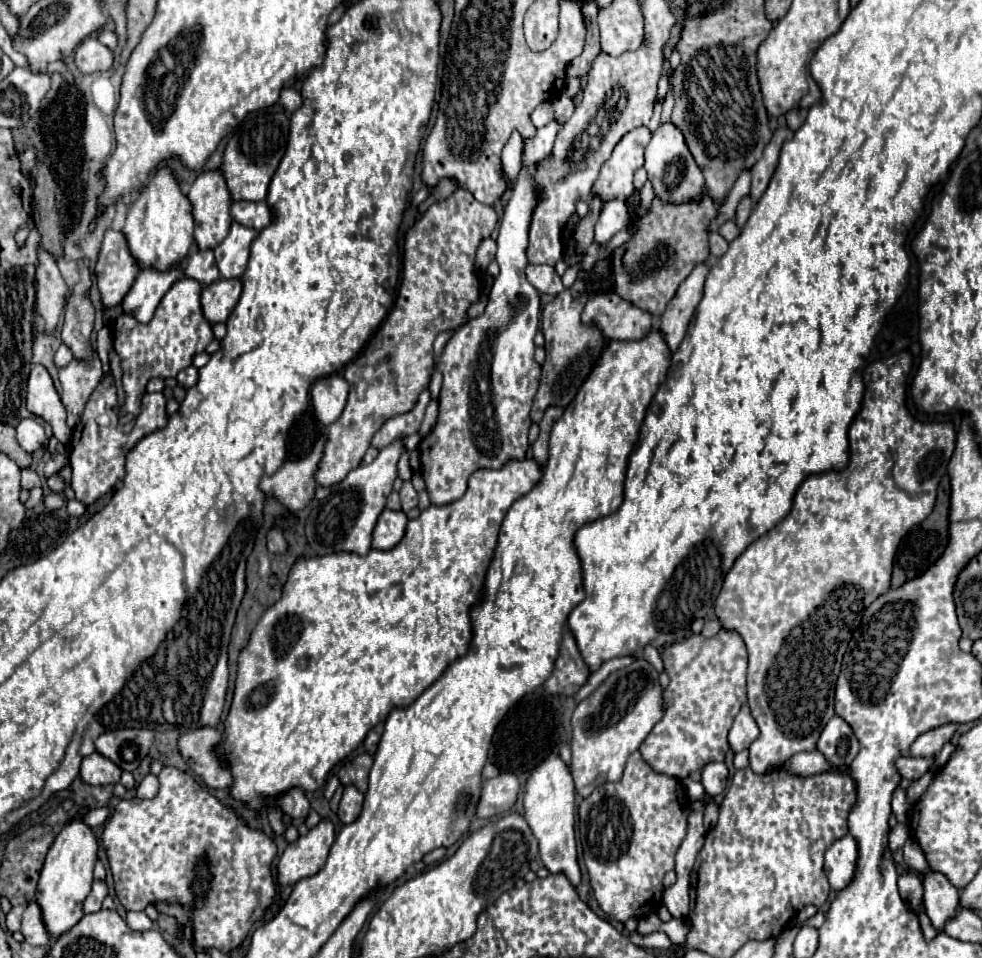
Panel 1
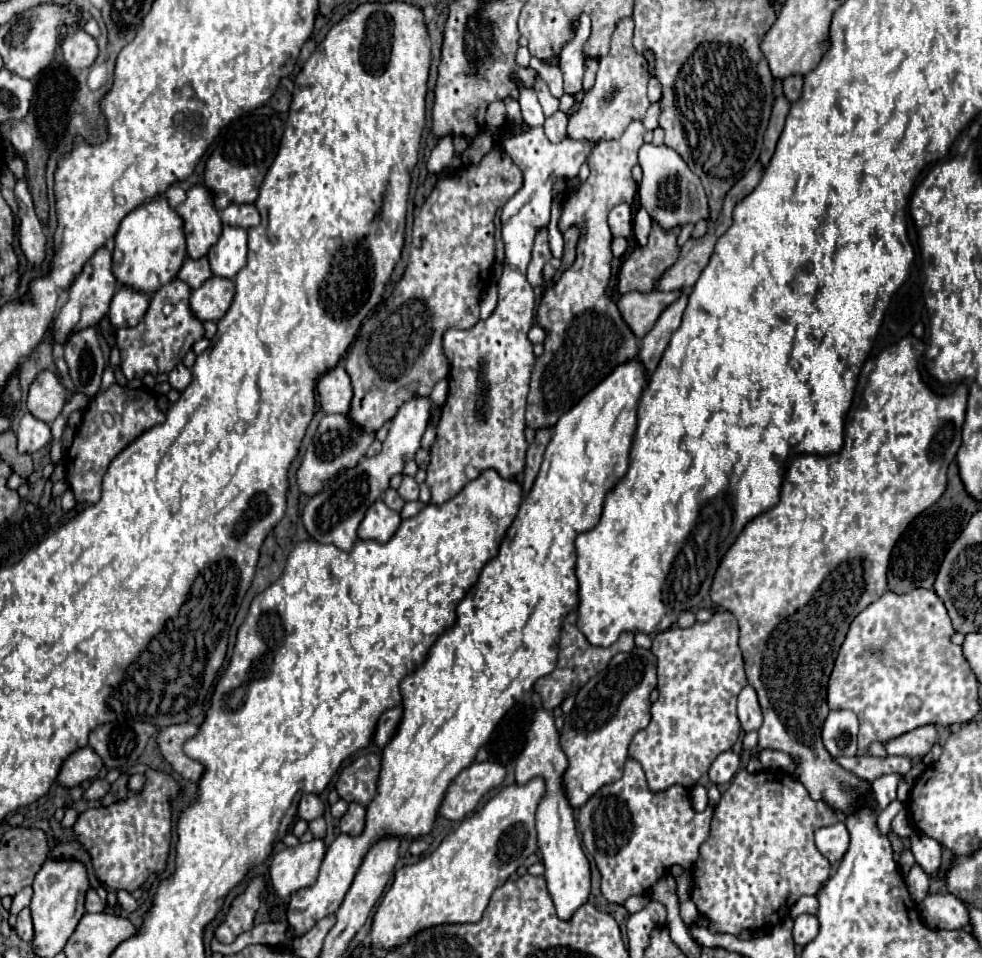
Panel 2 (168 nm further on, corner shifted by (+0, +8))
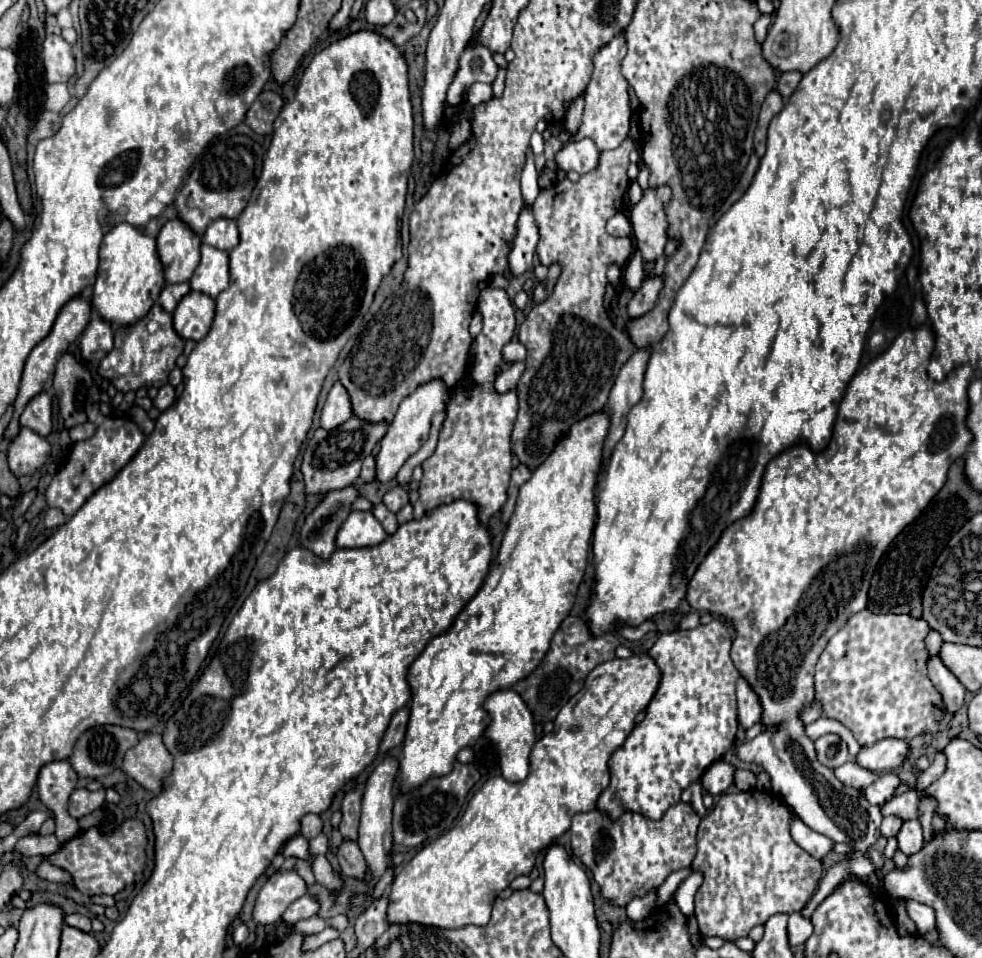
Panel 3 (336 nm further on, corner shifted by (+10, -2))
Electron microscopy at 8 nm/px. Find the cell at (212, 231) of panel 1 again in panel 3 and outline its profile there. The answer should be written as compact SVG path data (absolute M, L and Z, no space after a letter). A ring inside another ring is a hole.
M172 219L160 229L156 251L164 267L166 283L184 283L190 281L190 275L198 267L200 237L180 219Z

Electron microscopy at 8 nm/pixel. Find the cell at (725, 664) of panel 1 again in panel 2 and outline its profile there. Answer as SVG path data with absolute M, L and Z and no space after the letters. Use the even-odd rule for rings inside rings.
M716 611L714 617L712 617L708 623L696 623L696 625L688 627L688 629L670 627L670 629L658 633L658 635L654 637L654 641L652 641L652 649L650 649L650 651L652 651L652 653L656 655L656 659L658 659L658 691L660 691L660 695L658 695L656 703L652 705L652 721L650 721L650 725L648 725L646 729L638 731L638 733L634 735L634 739L632 739L632 743L630 743L630 757L636 759L636 761L642 765L642 769L646 771L648 783L650 783L650 789L652 789L652 791L664 791L664 789L668 789L670 785L676 785L676 783L678 783L678 785L684 785L684 787L690 787L690 785L694 785L694 783L708 771L710 763L712 763L720 753L732 749L732 745L738 741L738 737L740 737L740 733L742 733L740 723L738 723L738 717L736 717L736 695L738 695L738 693L742 691L742 687L746 685L746 675L744 675L742 651L740 651L740 647L738 647L738 621L736 621L736 617L734 617L730 611Z

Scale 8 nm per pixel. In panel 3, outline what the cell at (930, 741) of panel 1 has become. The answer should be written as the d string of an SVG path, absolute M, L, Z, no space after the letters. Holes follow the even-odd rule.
M882 739L876 745L862 747L854 761L874 773L884 773L900 767L908 757L910 747L902 739Z

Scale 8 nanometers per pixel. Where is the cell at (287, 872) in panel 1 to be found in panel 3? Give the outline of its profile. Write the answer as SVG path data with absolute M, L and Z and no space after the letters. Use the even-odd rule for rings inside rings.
M296 871L274 873L258 893L254 913L252 913L254 921L258 925L276 923L286 911L286 907L298 897L306 895L306 891L308 891L306 883Z

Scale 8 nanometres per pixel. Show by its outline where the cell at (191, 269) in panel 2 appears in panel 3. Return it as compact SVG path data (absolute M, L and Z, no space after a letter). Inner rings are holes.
M178 283L178 285L166 285L164 289L162 289L162 293L160 293L160 297L158 297L158 305L164 309L164 311L168 311L168 313L172 313L174 309L176 309L176 305L178 305L178 301L186 295L190 291L190 287L188 287L188 283Z

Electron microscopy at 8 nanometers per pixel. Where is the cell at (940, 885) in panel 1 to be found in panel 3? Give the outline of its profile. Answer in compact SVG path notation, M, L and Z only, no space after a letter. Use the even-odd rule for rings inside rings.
M918 819L904 821L904 823L902 823L902 829L900 829L898 835L896 835L896 839L898 839L900 851L904 851L906 855L912 855L912 853L920 851L920 849L922 849L922 843L924 843L920 821L918 821Z

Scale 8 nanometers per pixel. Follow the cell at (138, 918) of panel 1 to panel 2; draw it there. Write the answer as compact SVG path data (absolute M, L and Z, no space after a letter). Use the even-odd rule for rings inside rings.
M118 891L116 895L118 895L118 903L120 903L120 907L122 907L124 911L132 913L132 911L136 911L136 909L138 909L136 899L134 899L134 897L132 897L128 891Z

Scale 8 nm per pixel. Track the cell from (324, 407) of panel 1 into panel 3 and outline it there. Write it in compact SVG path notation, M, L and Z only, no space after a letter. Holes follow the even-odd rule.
M338 381L334 383L334 387L330 389L328 393L328 399L324 403L324 409L322 409L322 427L324 429L334 429L338 425L342 425L346 419L350 419L354 413L352 413L352 403L350 403L350 397L348 397L348 391L346 387Z

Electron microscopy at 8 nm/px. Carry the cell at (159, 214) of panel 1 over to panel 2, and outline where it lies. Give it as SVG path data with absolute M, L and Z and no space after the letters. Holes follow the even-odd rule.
M164 195L148 199L146 203L138 205L130 211L116 233L116 247L114 247L114 275L120 283L140 289L144 293L156 293L162 285L170 283L182 263L186 259L186 235L184 235L184 221L170 207Z

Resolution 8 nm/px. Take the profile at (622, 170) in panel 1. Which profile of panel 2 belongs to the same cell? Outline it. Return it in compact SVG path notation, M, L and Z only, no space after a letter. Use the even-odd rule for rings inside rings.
M632 121L620 139L600 141L588 159L588 181L564 203L558 227L560 231L566 231L570 225L578 225L580 241L574 265L546 289L536 311L538 325L546 329L546 341L544 353L534 365L528 393L526 425L532 429L552 427L560 415L572 409L616 365L634 359L638 353L638 339L622 321L616 303L606 295L612 261L612 233L606 217L614 205L630 205L634 201L638 185L634 183L630 171L638 163L638 149L644 143L644 133L646 129L642 121Z

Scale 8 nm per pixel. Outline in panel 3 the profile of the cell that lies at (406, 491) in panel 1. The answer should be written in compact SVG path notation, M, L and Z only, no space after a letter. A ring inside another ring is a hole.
M394 487L382 497L382 501L392 513L398 513L408 503L408 493L402 487Z

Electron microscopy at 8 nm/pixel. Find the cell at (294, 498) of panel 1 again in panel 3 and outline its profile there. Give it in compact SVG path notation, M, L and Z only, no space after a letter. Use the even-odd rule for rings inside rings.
M356 415L332 431L316 429L314 437L308 441L308 447L302 459L302 475L306 483L306 493L318 495L322 491L328 493L328 491L336 491L336 489L344 489L352 485L360 475L360 467L362 467L360 457L364 461L364 457L372 453L374 445L382 441L386 431L388 431L388 423L366 423L358 419Z

